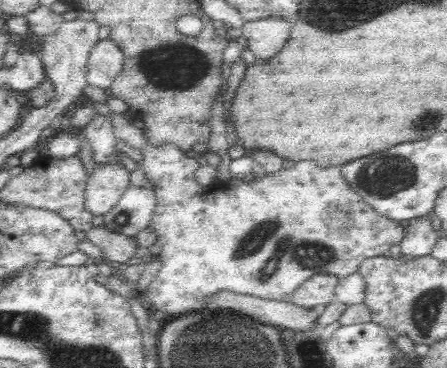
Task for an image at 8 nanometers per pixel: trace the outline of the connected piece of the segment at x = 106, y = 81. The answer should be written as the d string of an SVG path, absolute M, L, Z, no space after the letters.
M110 38L91 47L85 65L85 81L109 94L111 84L124 66L124 53Z

